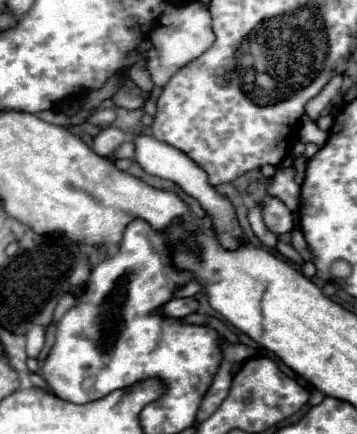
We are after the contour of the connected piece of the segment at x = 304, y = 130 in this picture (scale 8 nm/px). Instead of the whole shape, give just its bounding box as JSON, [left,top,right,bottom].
[299,117,329,147]

